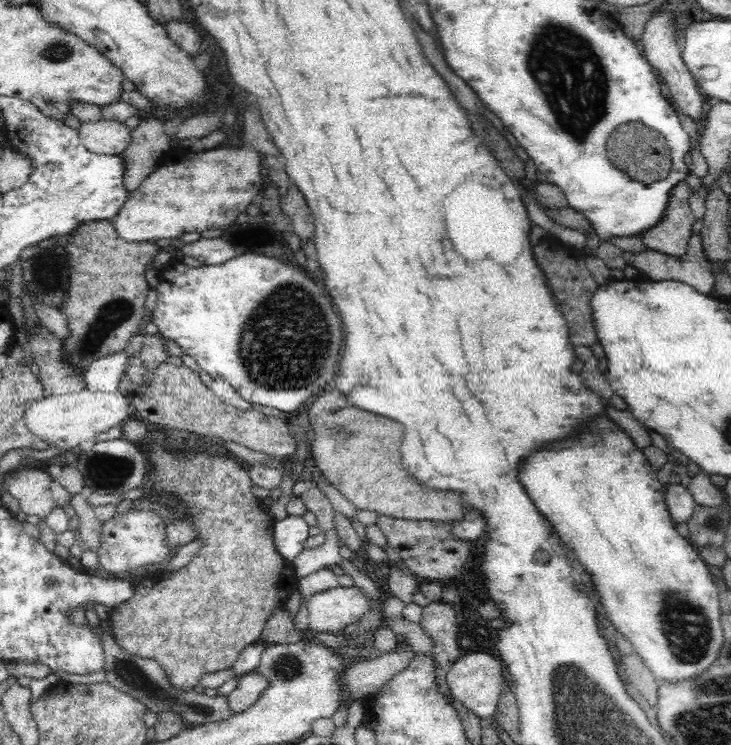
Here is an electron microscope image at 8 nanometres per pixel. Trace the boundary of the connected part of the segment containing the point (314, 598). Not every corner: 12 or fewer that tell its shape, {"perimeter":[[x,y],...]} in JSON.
{"perimeter":[[352,586],[312,594],[308,626],[341,633],[369,601]]}

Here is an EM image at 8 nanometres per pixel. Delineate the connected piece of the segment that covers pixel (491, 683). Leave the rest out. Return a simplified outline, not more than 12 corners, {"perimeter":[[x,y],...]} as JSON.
{"perimeter":[[481,652],[449,667],[451,695],[481,720],[494,718],[502,665]]}

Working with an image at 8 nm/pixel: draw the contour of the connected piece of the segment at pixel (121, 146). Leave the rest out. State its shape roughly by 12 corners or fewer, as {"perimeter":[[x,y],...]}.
{"perimeter":[[115,119],[83,122],[86,149],[122,154],[130,129]]}

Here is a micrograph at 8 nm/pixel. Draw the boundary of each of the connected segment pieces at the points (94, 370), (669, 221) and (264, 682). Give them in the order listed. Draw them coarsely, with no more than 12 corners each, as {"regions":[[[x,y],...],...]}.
{"regions":[[[128,349],[86,368],[90,391],[116,391],[131,355]],[[686,181],[671,190],[663,221],[641,237],[646,248],[687,253],[694,214]],[[254,671],[238,677],[226,695],[230,710],[244,712],[268,688]]]}

